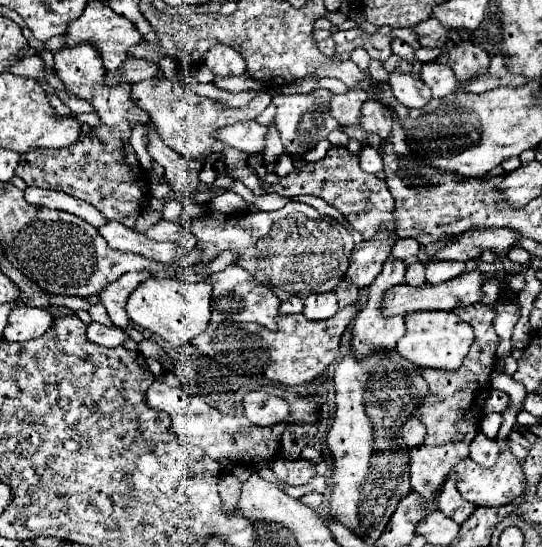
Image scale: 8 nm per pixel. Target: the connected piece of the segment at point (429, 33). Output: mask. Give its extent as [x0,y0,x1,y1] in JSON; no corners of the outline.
[413,17,449,47]

